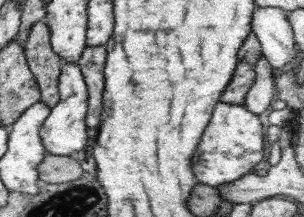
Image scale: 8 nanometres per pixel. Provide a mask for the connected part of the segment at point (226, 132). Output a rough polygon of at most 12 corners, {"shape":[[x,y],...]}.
{"shape":[[216,103],[192,155],[210,187],[251,173],[264,157],[260,119]]}

